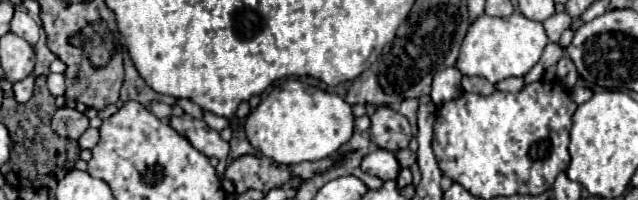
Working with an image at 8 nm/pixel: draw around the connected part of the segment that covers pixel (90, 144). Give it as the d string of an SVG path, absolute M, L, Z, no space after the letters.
M88 128L88 130L78 138L78 144L80 144L80 148L94 148L96 142L98 142L98 138L100 138L98 130L96 130L96 128Z

